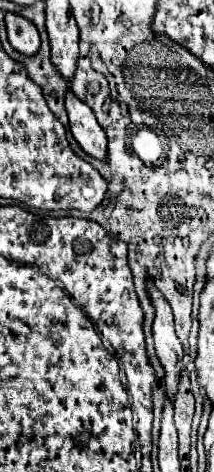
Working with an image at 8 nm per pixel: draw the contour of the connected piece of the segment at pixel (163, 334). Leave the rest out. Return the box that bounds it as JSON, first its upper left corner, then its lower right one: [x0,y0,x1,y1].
[145,277,185,399]

